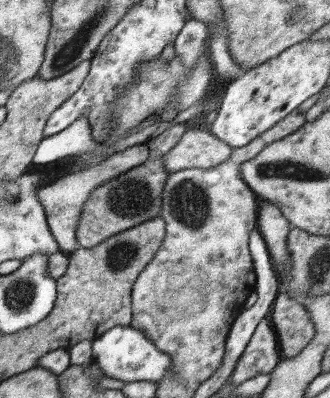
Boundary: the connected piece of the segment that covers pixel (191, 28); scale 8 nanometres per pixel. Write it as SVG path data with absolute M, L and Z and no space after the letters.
M193 18L186 21L174 42L175 52L180 54L184 65L192 66L198 63L200 55L207 54L207 44L210 39L206 24Z

